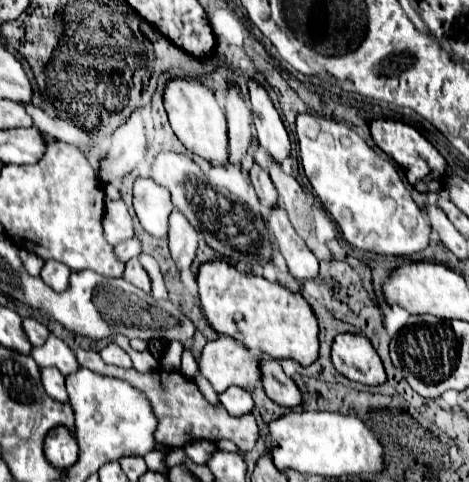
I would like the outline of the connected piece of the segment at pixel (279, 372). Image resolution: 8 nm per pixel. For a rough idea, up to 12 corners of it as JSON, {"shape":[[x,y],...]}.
{"shape":[[262,360],[266,396],[298,408],[302,392],[276,360]]}

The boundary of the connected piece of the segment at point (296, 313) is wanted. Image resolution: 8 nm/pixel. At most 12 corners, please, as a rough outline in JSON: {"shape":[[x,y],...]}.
{"shape":[[224,260],[200,264],[200,310],[252,352],[318,358],[300,292]]}

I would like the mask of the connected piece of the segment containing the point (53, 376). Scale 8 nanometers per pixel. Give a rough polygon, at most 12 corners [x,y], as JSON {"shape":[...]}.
{"shape":[[42,368],[46,392],[68,402],[64,376],[56,368]]}

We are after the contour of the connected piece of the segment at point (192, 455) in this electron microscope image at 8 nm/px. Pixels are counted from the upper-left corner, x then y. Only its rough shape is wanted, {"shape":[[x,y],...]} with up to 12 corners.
{"shape":[[192,442],[184,452],[194,464],[206,466],[218,450],[214,442]]}

